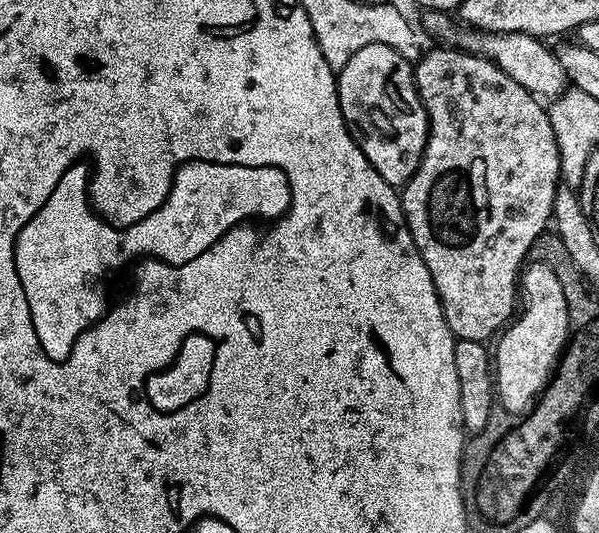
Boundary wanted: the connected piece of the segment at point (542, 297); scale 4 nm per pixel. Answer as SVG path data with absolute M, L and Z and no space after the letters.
M530 262L520 274L520 294L526 297L526 307L501 331L497 339L496 398L510 416L522 416L534 405L546 389L558 364L571 329L568 299L552 267Z

